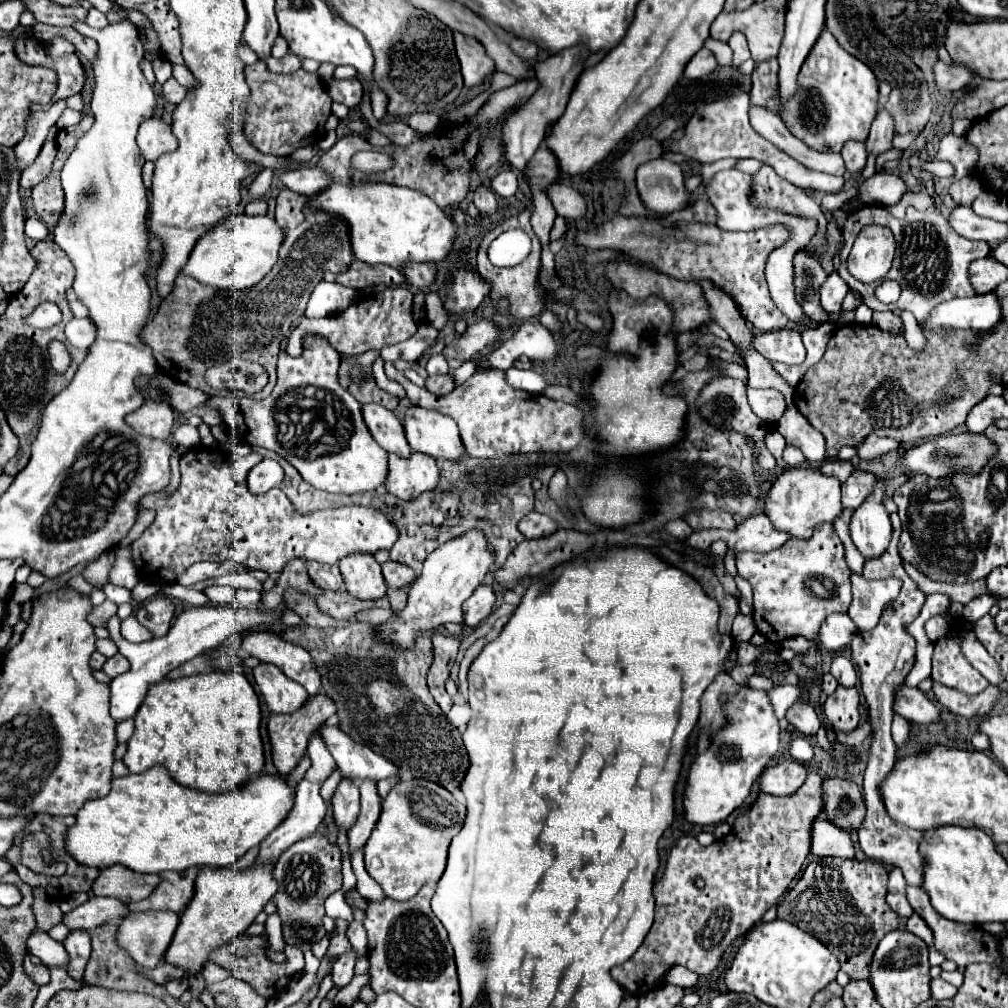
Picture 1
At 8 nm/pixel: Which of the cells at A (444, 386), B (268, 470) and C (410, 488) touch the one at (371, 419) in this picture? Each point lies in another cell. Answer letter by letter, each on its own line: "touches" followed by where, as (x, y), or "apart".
A: apart
B: apart
C: touches (400, 455)

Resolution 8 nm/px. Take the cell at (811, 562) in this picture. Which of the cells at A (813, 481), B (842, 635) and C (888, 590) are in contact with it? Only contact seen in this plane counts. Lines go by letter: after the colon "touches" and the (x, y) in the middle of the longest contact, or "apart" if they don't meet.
A: touches (812, 531)
B: touches (825, 619)
C: touches (851, 592)

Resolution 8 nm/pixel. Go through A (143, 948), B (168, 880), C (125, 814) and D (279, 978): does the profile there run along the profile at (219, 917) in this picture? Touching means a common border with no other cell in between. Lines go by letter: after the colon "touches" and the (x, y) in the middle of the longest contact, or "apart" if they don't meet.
A: touches (172, 937)
B: touches (193, 891)
C: touches (216, 867)
D: touches (221, 945)

